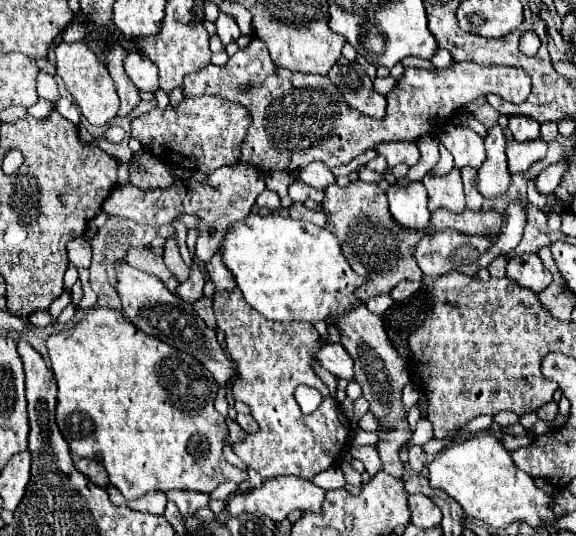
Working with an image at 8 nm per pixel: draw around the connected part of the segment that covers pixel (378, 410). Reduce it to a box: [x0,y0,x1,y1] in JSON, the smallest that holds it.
[330,305,412,479]

